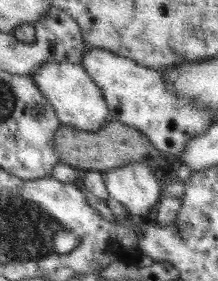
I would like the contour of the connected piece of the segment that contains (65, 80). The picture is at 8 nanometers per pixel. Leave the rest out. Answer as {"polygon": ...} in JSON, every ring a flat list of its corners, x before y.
{"polygon":[[50,61,32,73,34,84,54,108,60,123,84,131,96,131,109,121,108,104,103,92,80,64,68,61]]}

